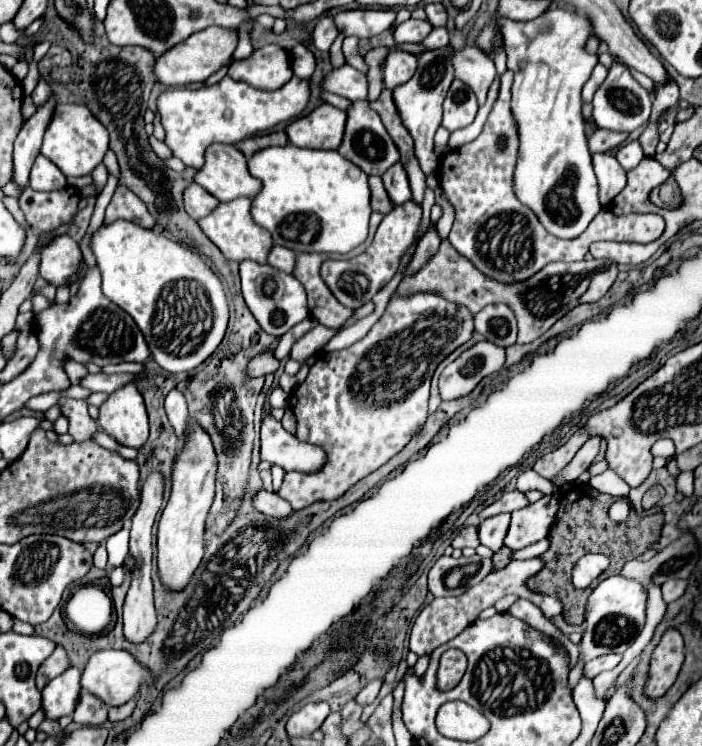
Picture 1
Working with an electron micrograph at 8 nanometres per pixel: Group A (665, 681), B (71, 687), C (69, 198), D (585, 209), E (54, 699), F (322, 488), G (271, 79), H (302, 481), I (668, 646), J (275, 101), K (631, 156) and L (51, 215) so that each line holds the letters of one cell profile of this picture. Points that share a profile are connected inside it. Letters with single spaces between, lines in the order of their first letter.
A I
B E
C L
D
F H
G
J
K

